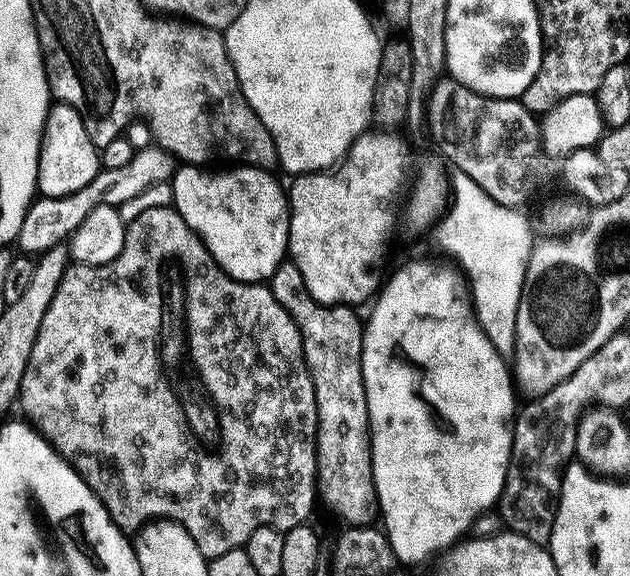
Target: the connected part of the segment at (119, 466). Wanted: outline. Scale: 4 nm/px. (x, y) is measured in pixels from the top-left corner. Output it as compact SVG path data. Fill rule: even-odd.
M169 205L150 207L142 212L134 221L127 223L122 252L118 252L114 260L105 266L69 265L54 292L54 298L50 300L50 306L46 308L46 314L42 316L18 395L19 405L25 406L23 417L33 430L68 459L82 481L96 493L118 529L135 532L149 520L180 522L186 532L190 532L194 544L198 544L198 552L209 560L222 556L222 552L243 548L254 528L272 526L283 532L305 525L309 521L312 500L314 502L318 496L314 384L304 359L300 330L290 312L274 300L267 285L243 282L236 286L236 346L232 346L232 330L220 330L220 338L208 338L208 334L185 333L184 326L180 326L184 310L188 310L188 314L192 314L192 310L196 310L196 314L204 314L204 322L208 322L208 314L216 314L216 298L224 298L224 290L216 290L216 282L224 282L224 278L216 278L218 265L205 251L203 240L188 227L186 220L182 220L179 210ZM232 350L236 350L236 362L202 362L198 359L201 354L232 354Z

